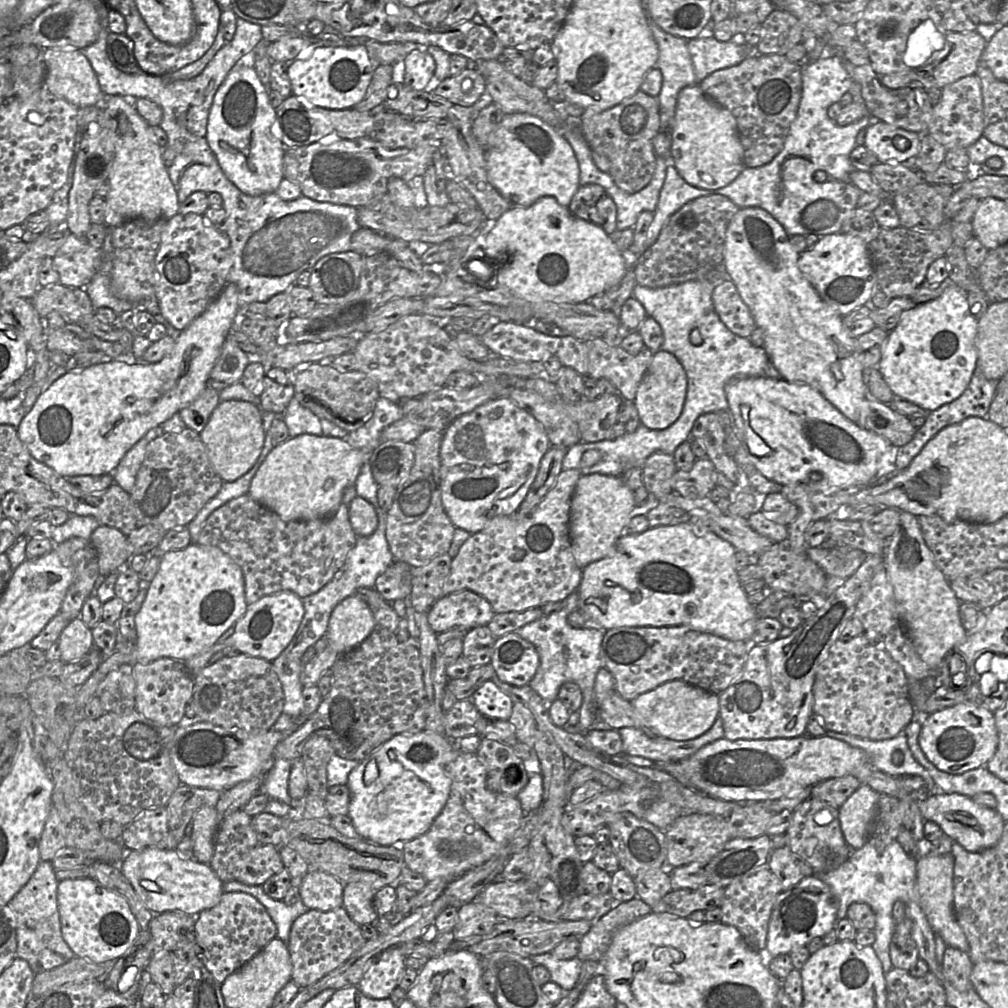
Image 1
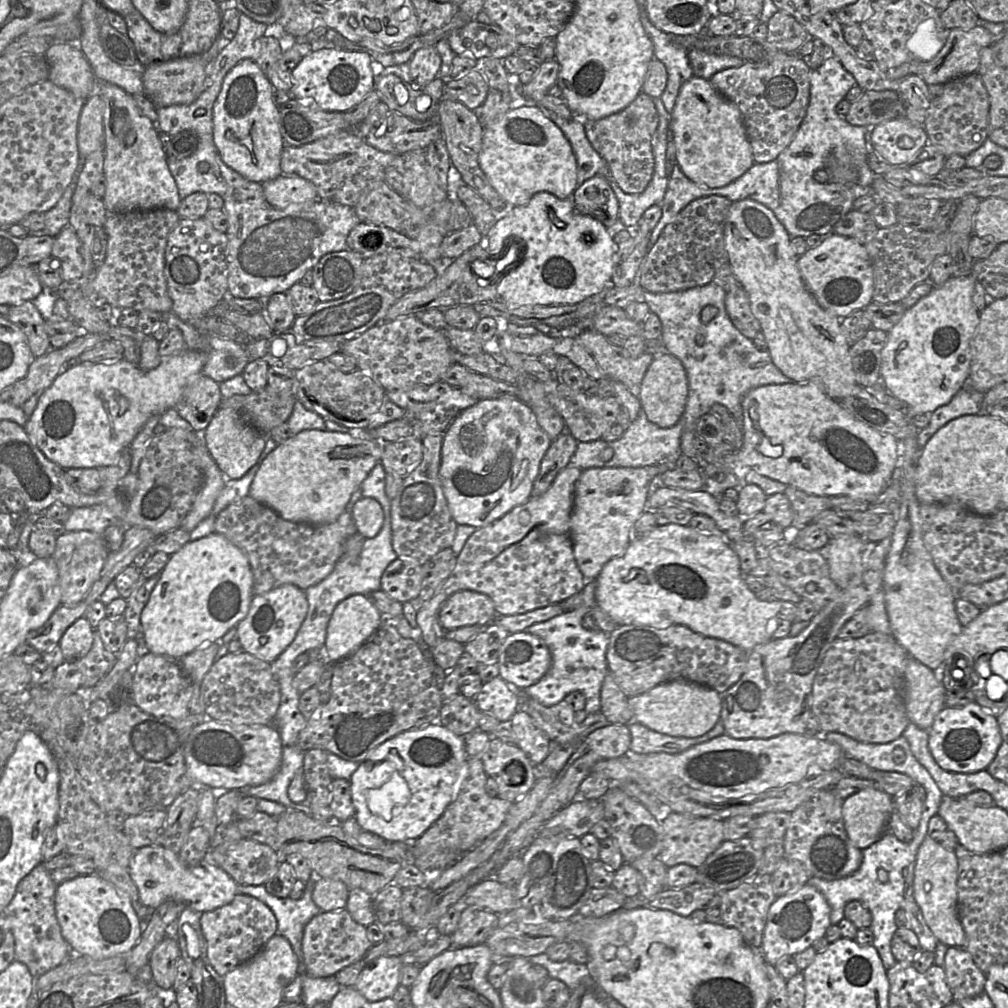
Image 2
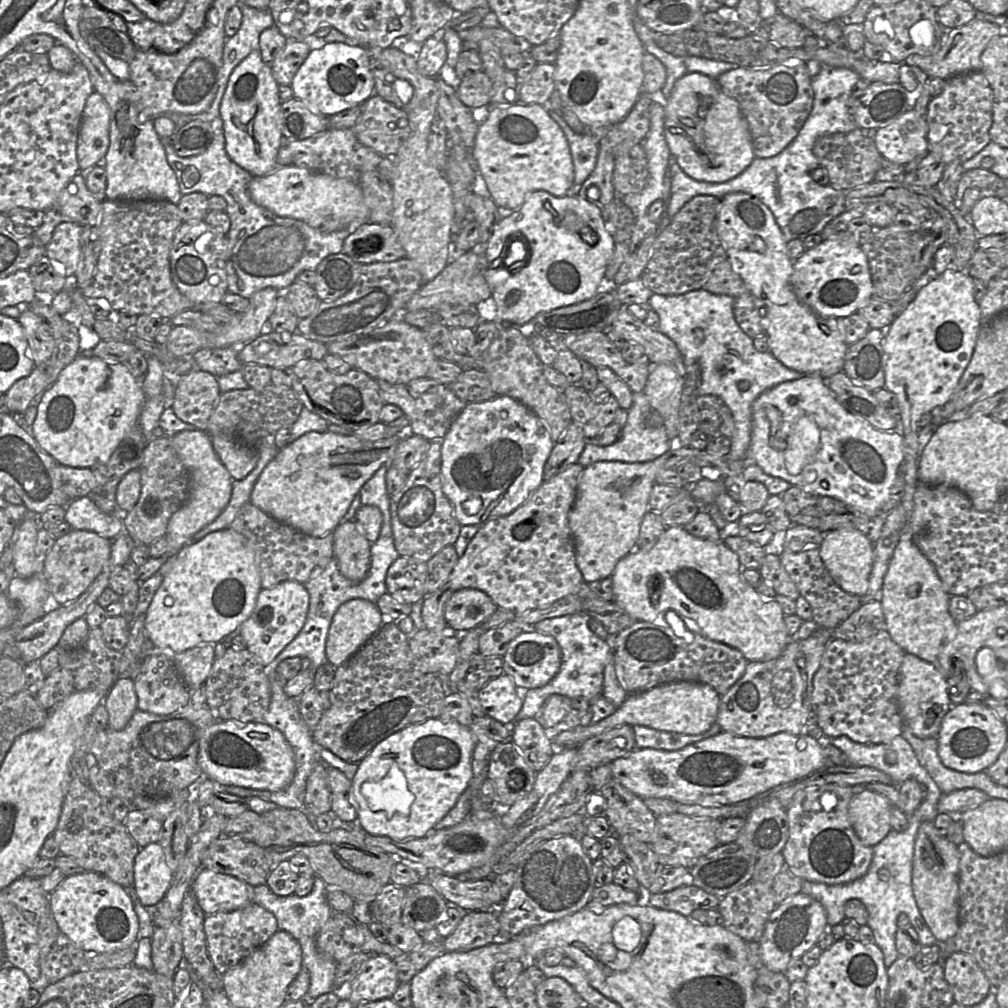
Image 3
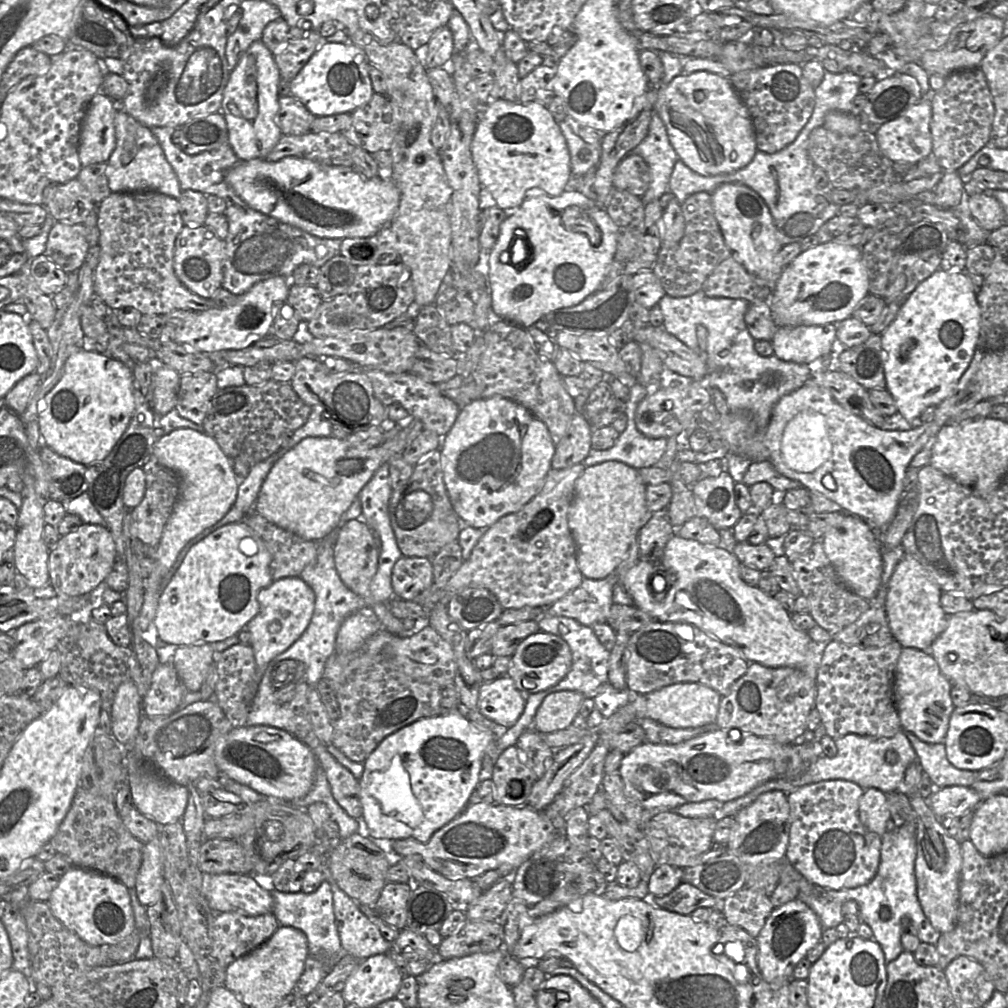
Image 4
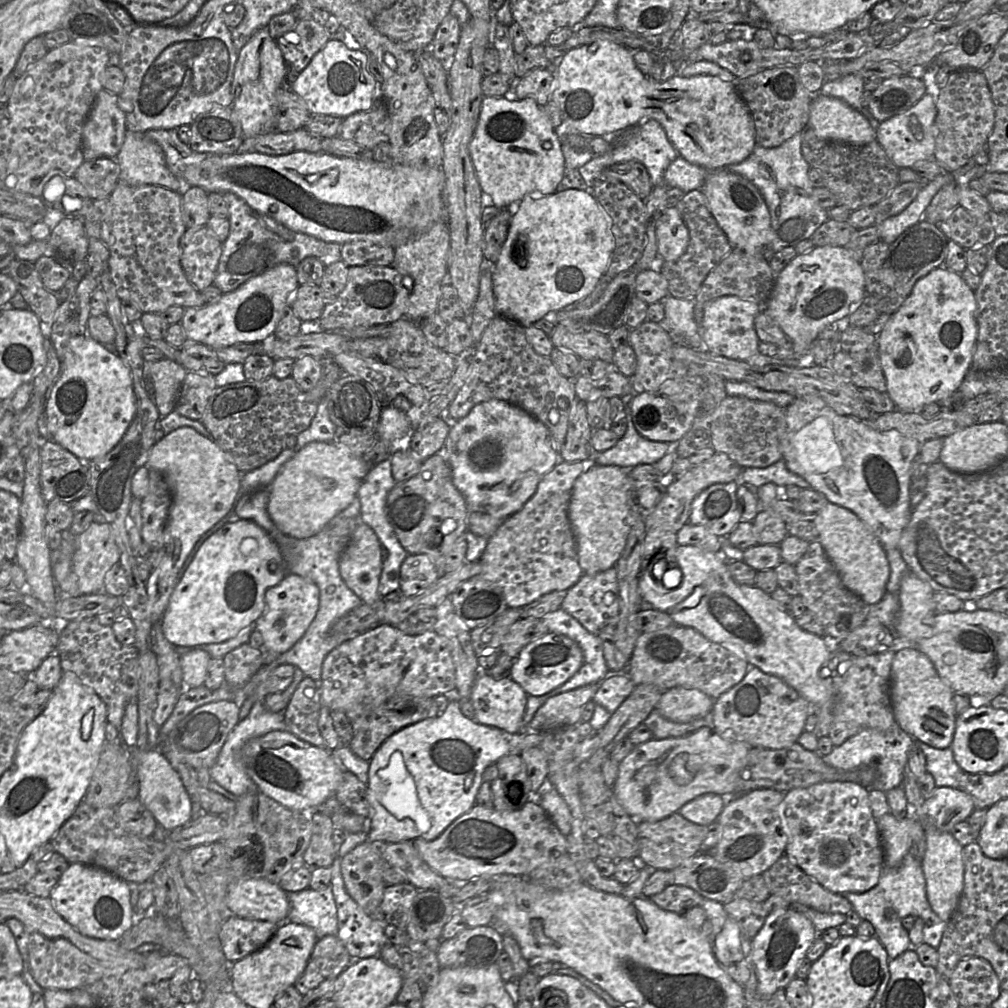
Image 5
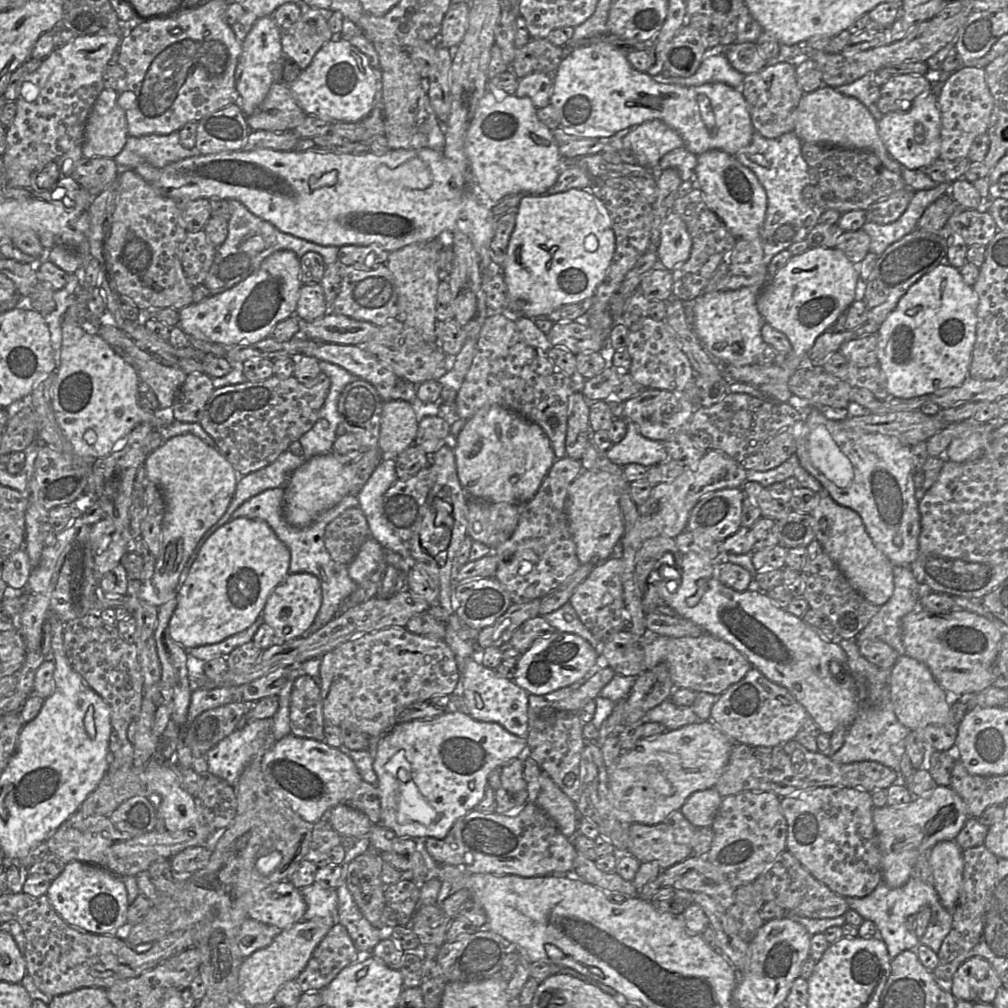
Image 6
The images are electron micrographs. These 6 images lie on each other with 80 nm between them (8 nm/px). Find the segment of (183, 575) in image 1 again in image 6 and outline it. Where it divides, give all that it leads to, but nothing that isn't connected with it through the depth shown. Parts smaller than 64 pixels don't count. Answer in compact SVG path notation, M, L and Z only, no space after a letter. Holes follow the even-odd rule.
M239 517L217 529L202 545L185 582L177 589L177 605L169 621L171 639L183 649L216 644L251 626L270 593L289 574L290 551L267 522Z

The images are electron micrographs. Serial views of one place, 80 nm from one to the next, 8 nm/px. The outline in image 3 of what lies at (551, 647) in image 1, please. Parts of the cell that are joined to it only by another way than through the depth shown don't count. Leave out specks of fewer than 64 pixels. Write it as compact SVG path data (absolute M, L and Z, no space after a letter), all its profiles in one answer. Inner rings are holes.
M583 612L542 620L531 628L535 631L551 635L561 649L561 667L559 672L546 685L524 690L523 706L516 716L516 721L524 718L536 718L543 704L553 694L570 699L584 697L591 701L602 694L604 669L611 653L611 641L604 640L593 633L588 627L590 616Z

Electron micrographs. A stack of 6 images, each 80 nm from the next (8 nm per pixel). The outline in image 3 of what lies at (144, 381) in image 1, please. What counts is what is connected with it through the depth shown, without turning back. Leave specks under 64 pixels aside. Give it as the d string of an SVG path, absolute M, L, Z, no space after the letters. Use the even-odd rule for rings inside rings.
M84 350L59 374L57 380L41 395L36 418L30 429L39 446L60 465L74 468L91 468L107 463L113 452L139 423L145 402L142 381L122 362L109 362Z

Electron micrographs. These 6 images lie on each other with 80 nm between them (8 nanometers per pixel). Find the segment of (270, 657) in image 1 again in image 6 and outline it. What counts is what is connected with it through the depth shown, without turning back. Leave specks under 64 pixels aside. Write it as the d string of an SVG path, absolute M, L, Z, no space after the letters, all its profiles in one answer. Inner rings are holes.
M289 573L269 595L263 609L263 622L269 625L275 635L275 645L283 644L303 636L314 622L322 603L322 589L319 579L310 573Z

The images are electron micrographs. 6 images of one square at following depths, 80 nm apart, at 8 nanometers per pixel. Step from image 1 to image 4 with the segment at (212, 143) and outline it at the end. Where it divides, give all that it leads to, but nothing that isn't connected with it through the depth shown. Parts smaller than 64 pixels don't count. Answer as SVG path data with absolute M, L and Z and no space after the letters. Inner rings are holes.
M262 40L252 43L230 74L221 113L227 124L229 144L240 161L266 159L282 136L277 124L280 79L274 54Z

